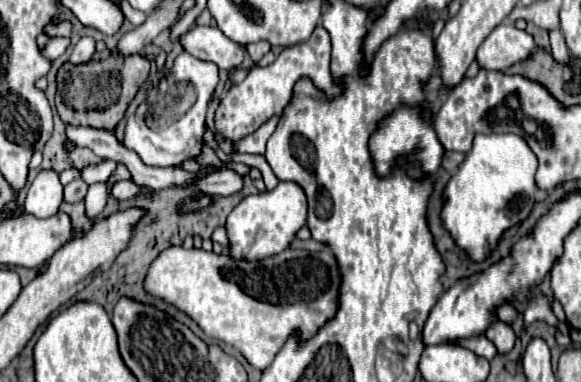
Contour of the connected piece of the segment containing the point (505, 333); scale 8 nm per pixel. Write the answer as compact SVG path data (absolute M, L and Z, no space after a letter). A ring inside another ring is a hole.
M493 321L487 331L485 331L485 337L489 341L495 343L495 347L501 351L501 353L507 353L513 349L513 343L515 343L515 333L511 329L509 323L503 323L503 321Z

